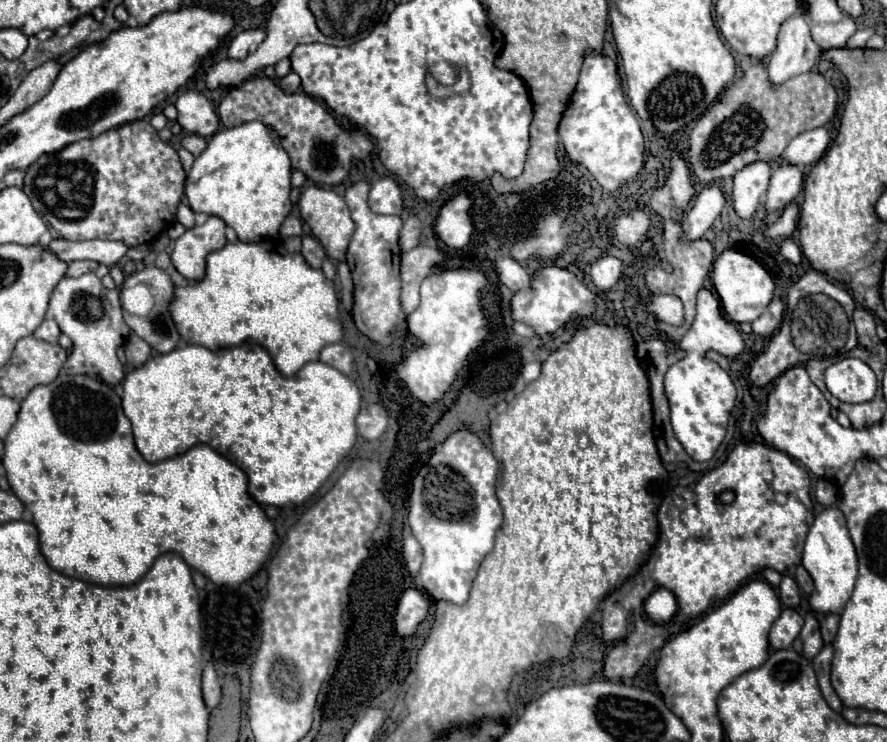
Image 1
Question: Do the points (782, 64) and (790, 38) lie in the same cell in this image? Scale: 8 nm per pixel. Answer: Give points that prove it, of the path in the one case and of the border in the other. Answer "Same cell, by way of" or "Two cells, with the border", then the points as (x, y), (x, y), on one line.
Same cell, by way of (789, 51)

